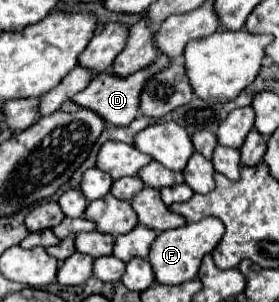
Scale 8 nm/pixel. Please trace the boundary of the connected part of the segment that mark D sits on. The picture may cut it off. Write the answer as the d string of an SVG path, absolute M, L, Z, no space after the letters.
M159 55L155 63L151 63L145 69L139 69L137 73L133 73L131 77L125 77L125 79L117 77L115 73L99 73L91 79L91 85L87 85L87 89L83 89L83 93L79 93L79 97L73 97L73 99L75 99L75 103L99 113L111 125L127 125L139 113L139 99L141 99L141 93L143 93L147 79L151 79L151 75L167 69L169 65L171 65L171 57Z

